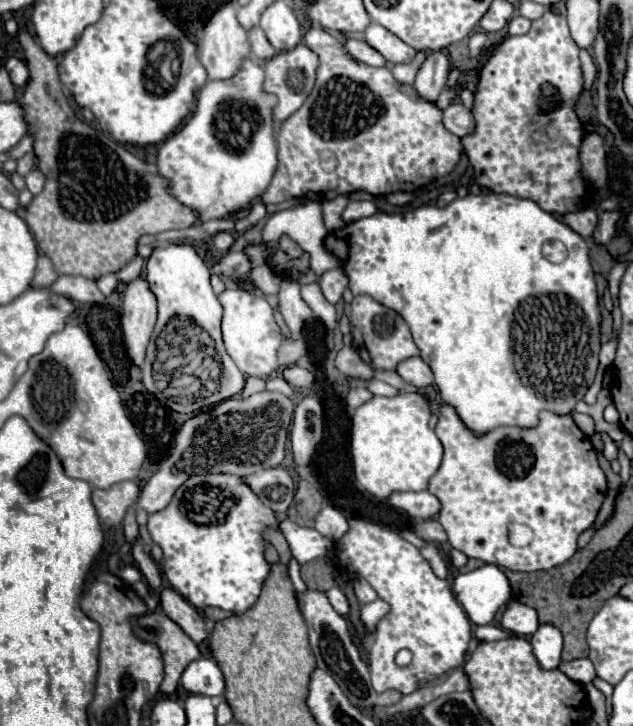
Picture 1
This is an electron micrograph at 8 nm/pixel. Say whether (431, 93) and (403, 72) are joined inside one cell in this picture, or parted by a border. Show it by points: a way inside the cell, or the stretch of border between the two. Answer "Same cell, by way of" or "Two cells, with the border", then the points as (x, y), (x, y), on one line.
Two cells, with the border (414, 85), (416, 74), (419, 74), (420, 68), (423, 66), (423, 63), (426, 61), (426, 58), (428, 58), (429, 53)

